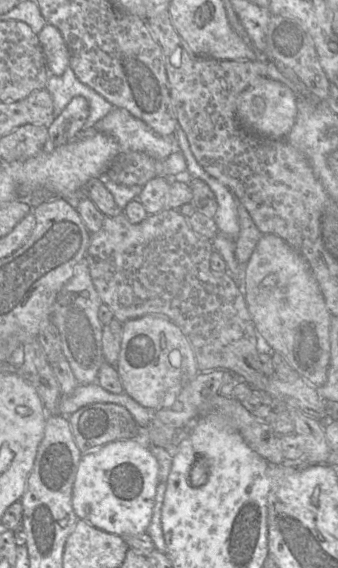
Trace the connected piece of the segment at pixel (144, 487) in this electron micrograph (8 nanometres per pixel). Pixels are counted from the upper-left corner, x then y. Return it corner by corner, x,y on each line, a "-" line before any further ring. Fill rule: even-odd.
123,439
82,454
72,488
72,506
80,520
119,536
146,533
151,522
159,464
140,439

